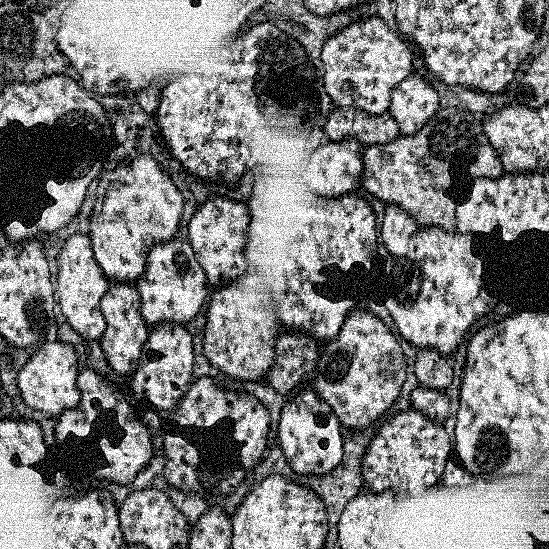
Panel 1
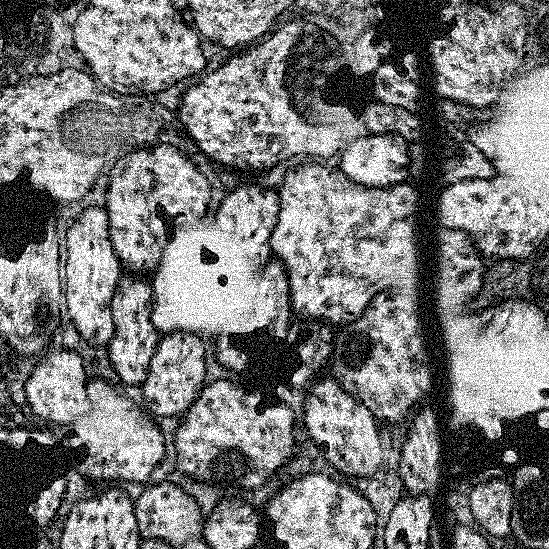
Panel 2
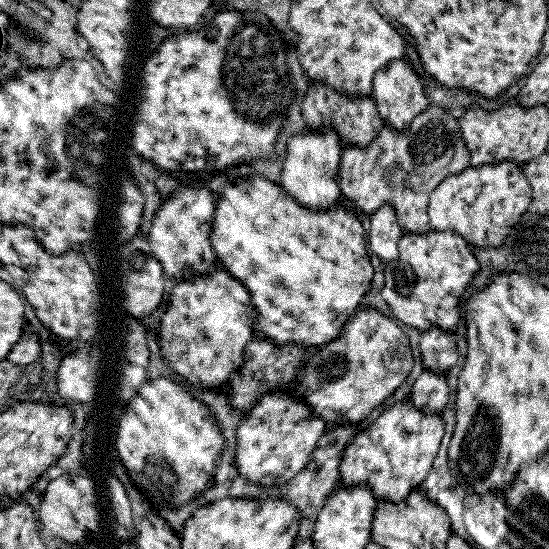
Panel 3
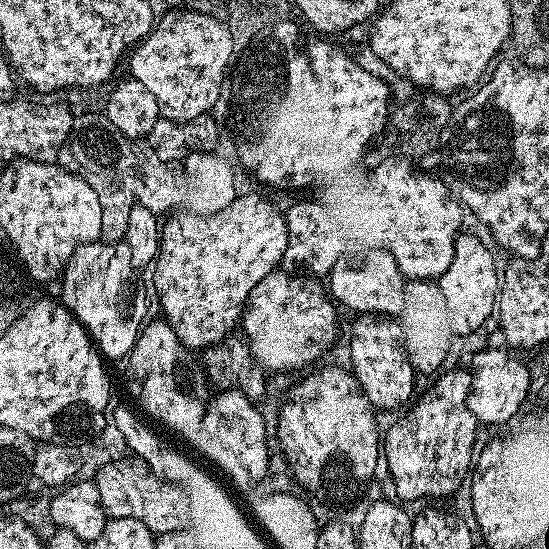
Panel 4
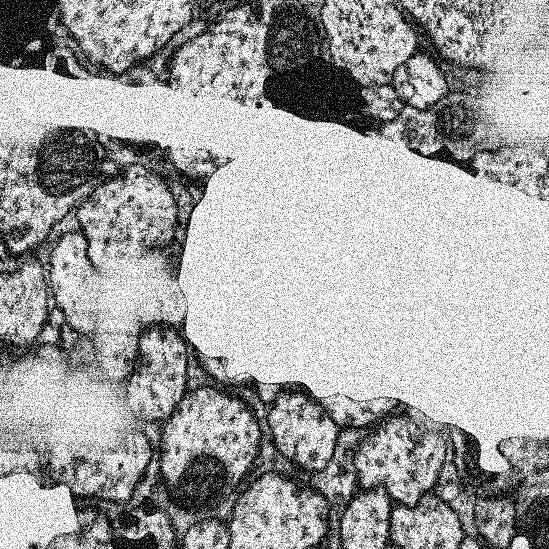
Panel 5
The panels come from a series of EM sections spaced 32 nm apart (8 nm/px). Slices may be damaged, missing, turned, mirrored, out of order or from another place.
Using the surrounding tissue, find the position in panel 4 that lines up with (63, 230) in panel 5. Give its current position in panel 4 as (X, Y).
(479, 232)

